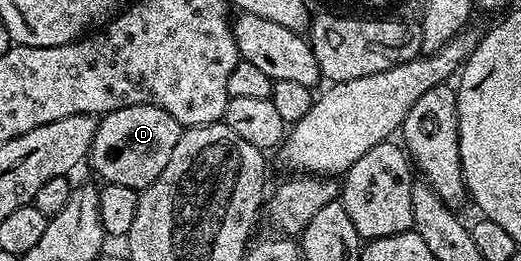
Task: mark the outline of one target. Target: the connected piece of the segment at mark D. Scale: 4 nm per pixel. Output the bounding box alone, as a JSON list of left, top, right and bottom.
[87,104,182,192]

